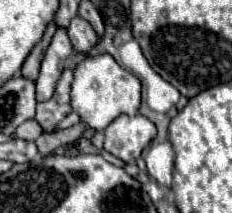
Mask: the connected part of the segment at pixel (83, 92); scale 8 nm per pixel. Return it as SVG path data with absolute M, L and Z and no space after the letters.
M109 53L95 57L87 55L73 69L73 83L69 95L71 95L71 109L81 117L81 121L91 129L101 131L121 113L135 115L139 111L141 83L133 73L123 69Z

